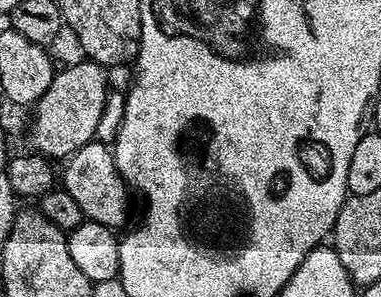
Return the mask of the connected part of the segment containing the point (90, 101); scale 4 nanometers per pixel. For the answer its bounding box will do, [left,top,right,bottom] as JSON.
[29,60,109,159]

